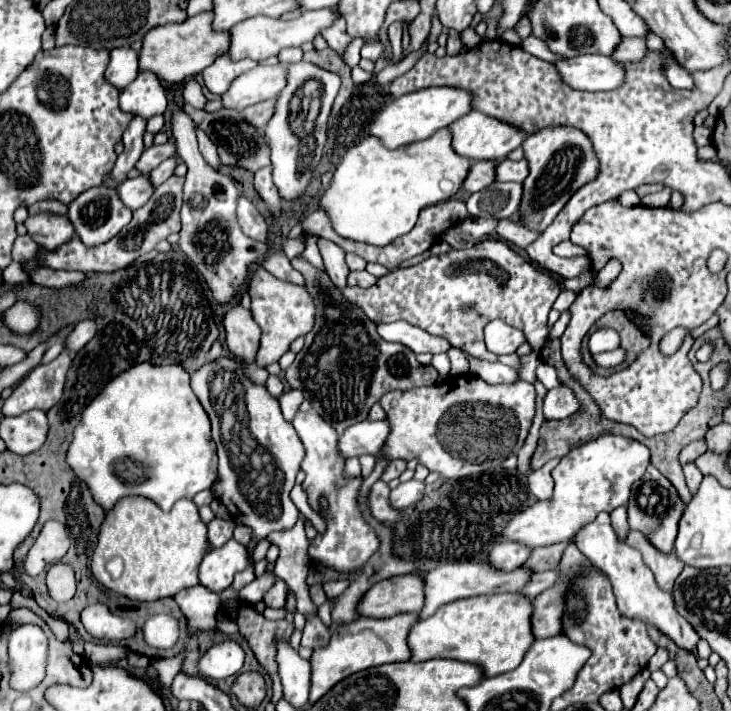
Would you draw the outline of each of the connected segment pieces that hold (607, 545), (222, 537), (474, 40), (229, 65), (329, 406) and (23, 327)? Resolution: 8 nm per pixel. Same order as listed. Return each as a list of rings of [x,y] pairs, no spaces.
[[[600,514],[594,522],[584,526],[576,534],[576,546],[596,568],[600,568],[608,576],[608,580],[614,586],[614,596],[616,596],[618,608],[624,616],[640,620],[642,624],[660,630],[676,646],[680,646],[688,652],[696,650],[696,646],[700,642],[700,636],[690,626],[690,622],[676,612],[672,596],[668,592],[660,590],[660,586],[656,586],[656,578],[652,578],[652,570],[648,570],[648,566],[644,566],[644,560],[640,558],[640,552],[632,550],[632,546],[628,546],[628,544],[618,542],[618,538],[616,538],[616,534],[610,526],[610,516],[608,514]]]
[[[214,518],[208,524],[208,544],[210,544],[210,548],[220,548],[222,544],[226,544],[232,538],[232,530],[234,530],[232,520]]]
[[[468,26],[466,30],[462,30],[462,44],[466,46],[466,48],[474,48],[474,46],[478,46],[482,42],[482,36],[472,28],[472,26]]]
[[[228,54],[216,58],[216,62],[212,66],[208,66],[202,72],[204,84],[212,94],[224,94],[228,90],[228,86],[232,84],[232,80],[236,80],[240,74],[252,70],[256,66],[254,60],[232,60],[228,58]]]
[[[300,256],[292,258],[292,266],[304,276],[304,282],[306,282],[304,286],[306,286],[308,294],[312,294],[312,300],[316,302],[316,326],[306,334],[304,348],[296,354],[296,360],[288,366],[286,380],[292,388],[304,392],[304,398],[310,400],[312,408],[328,424],[332,424],[336,430],[340,430],[340,434],[348,426],[366,420],[372,404],[378,402],[386,392],[410,390],[416,386],[434,386],[436,382],[440,382],[440,374],[436,372],[436,368],[422,366],[416,360],[416,354],[412,354],[412,350],[408,350],[406,346],[394,344],[394,342],[384,342],[384,338],[380,338],[380,334],[376,332],[376,324],[360,310],[360,306],[356,306],[344,298],[342,290],[338,286],[334,286],[334,282],[328,278],[328,274],[324,270],[314,268],[308,260],[304,260]]]
[[[16,302],[4,312],[4,322],[8,322],[8,330],[16,330],[16,334],[32,334],[36,322],[40,322],[40,314],[36,314],[28,302]]]

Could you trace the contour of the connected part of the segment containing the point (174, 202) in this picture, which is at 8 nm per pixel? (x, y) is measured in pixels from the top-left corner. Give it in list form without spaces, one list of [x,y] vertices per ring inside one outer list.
[[[180,176],[168,178],[164,184],[156,188],[154,196],[134,212],[130,224],[124,226],[124,230],[120,230],[120,234],[114,236],[112,240],[88,248],[74,234],[68,242],[64,242],[64,246],[60,246],[60,250],[44,250],[42,246],[38,246],[36,258],[24,264],[24,270],[30,272],[34,268],[52,268],[52,270],[80,270],[80,272],[116,272],[120,268],[126,268],[138,256],[144,256],[150,250],[154,250],[160,240],[166,240],[170,234],[180,232],[182,188],[184,188],[184,178]]]

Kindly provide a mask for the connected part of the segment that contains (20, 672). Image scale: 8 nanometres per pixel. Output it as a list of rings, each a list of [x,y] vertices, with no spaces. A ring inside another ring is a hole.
[[[26,624],[10,632],[10,682],[16,688],[30,690],[38,686],[46,676],[46,650],[48,638],[40,626]]]

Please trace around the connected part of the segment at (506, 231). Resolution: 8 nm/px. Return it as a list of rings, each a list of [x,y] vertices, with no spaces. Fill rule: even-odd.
[[[502,219],[496,227],[498,235],[506,241],[511,241],[520,246],[520,248],[526,248],[528,244],[532,244],[541,233],[536,230],[528,230],[528,228],[522,228],[510,219]]]

